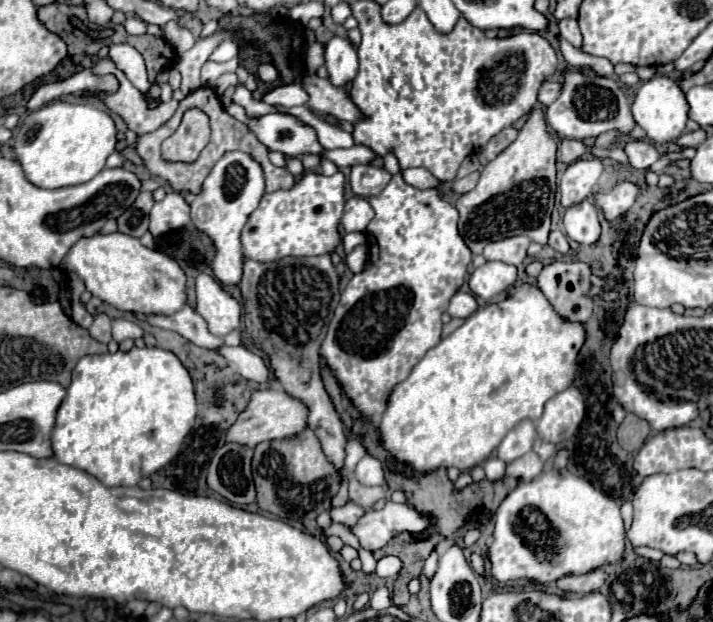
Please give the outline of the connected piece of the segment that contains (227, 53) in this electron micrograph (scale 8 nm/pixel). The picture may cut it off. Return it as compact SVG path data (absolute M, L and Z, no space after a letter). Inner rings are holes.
M224 40L224 42L212 52L210 60L214 60L214 62L228 62L228 60L236 58L238 52L240 52L240 46L238 46L234 40Z

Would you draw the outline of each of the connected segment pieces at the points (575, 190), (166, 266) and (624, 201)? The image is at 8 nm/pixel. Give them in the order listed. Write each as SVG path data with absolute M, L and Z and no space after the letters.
M594 158L594 160L576 160L570 164L562 178L560 178L560 194L562 194L562 206L570 208L582 200L586 200L598 182L600 174L604 170L604 164Z
M96 232L90 238L78 240L78 244L74 244L70 252L66 252L60 266L64 266L68 272L78 274L92 296L118 310L174 314L186 306L186 276L176 260L166 256L164 252L142 246L134 236L122 236L122 232Z
M622 182L612 190L598 194L594 202L604 210L608 220L616 220L634 204L636 196L638 196L638 186L632 182Z

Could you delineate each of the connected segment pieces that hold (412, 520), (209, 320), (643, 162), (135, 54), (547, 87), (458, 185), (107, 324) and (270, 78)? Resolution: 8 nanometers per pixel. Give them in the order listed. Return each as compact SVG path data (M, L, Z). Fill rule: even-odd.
M388 500L382 510L368 510L350 530L360 540L364 550L374 552L402 532L422 532L430 522L432 520L412 506Z
M198 276L196 298L196 312L206 320L208 330L214 336L226 336L240 326L240 304L226 294L220 282L216 282L212 276Z
M628 140L624 144L624 152L626 152L630 164L638 170L650 168L662 156L648 140Z
M112 44L110 46L110 58L126 74L126 78L146 96L148 108L156 108L158 100L150 96L152 84L146 78L146 66L144 66L142 54L128 44Z
M546 82L546 84L542 84L542 88L538 88L538 104L542 104L542 106L548 106L548 104L552 104L552 100L556 100L556 96L560 94L560 84L556 84L556 82Z
M472 172L472 174L464 176L464 178L456 178L456 180L450 184L450 190L452 190L454 194L466 194L466 192L470 192L470 190L476 186L478 176L480 176L478 172Z
M98 314L94 318L94 324L90 326L90 336L94 336L94 340L98 340L98 342L108 344L112 340L110 328L112 328L112 320L106 314Z
M264 62L258 68L258 80L264 84L272 84L278 80L278 68L272 62Z

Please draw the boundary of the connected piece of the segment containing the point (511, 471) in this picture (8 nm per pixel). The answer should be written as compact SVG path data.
M528 452L526 456L510 462L508 468L506 468L506 474L516 478L516 480L532 480L532 478L536 478L542 472L542 468L544 468L544 464L538 458L538 454L536 452Z

